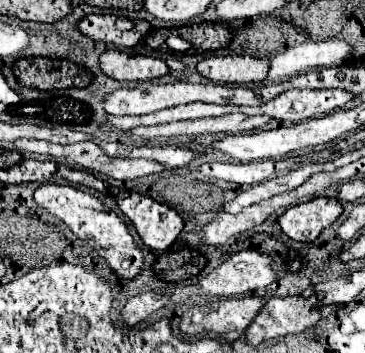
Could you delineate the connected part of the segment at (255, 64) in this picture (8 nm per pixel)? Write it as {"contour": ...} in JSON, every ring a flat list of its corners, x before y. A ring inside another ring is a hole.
{"contour":[[211,56,197,64,197,72,219,84,255,84,265,80,269,70,267,58,253,56]]}

